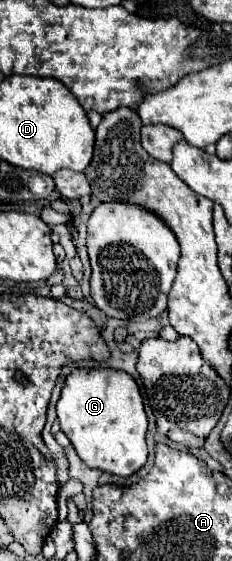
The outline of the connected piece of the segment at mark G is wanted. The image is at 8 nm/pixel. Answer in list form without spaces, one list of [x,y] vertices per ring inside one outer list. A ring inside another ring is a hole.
[[[73,370],[57,402],[61,432],[89,466],[115,476],[131,476],[147,462],[147,416],[137,382],[119,370]]]

